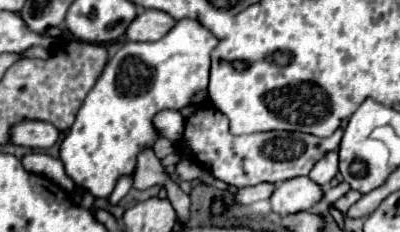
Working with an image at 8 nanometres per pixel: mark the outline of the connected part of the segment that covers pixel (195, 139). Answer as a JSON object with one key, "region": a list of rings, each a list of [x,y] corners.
{"region":[[[213,106],[199,108],[195,116],[185,120],[185,132],[181,142],[187,142],[193,152],[193,160],[205,166],[215,178],[235,188],[255,186],[259,182],[285,182],[295,176],[305,176],[325,154],[339,148],[343,130],[339,128],[329,138],[319,138],[303,132],[259,132],[247,136],[235,136],[229,132],[229,120]]]}

